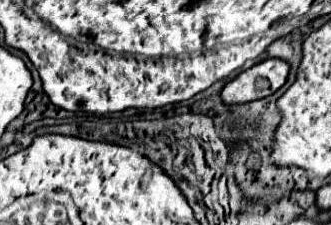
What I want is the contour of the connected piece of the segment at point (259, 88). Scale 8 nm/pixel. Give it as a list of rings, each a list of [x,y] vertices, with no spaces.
[[[269,58],[227,82],[221,92],[221,98],[225,104],[241,104],[267,98],[285,84],[287,76],[289,64],[279,58]]]

